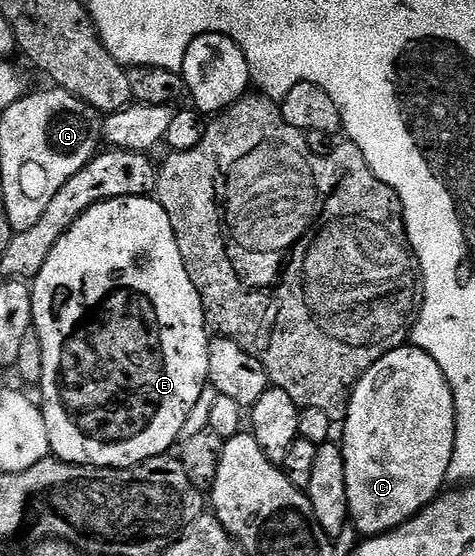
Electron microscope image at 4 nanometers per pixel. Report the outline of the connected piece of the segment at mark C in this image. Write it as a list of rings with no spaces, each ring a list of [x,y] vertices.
[[[404,346],[395,348],[389,354],[385,354],[385,358],[378,360],[355,384],[355,388],[351,392],[351,401],[347,407],[347,419],[342,421],[341,428],[343,428],[341,449],[344,460],[349,520],[353,528],[355,524],[356,530],[361,534],[360,537],[380,536],[382,532],[391,532],[394,528],[400,528],[406,520],[414,518],[422,508],[426,508],[444,491],[445,485],[448,483],[447,471],[449,470],[449,462],[453,458],[453,446],[455,445],[455,403],[445,374],[437,366],[437,362],[433,362],[433,358],[429,358],[427,352],[422,352],[420,348],[414,346]]]

